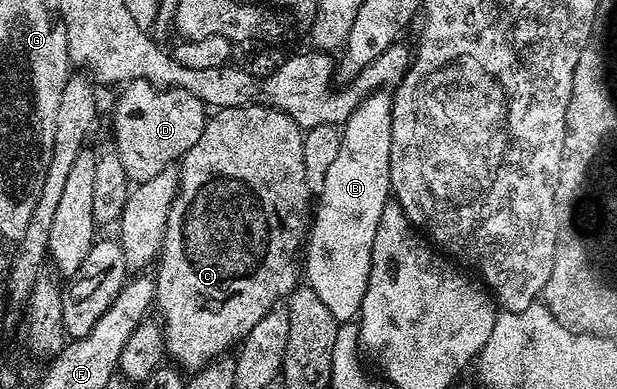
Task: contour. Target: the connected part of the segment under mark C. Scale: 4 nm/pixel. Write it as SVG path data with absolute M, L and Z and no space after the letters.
M243 106L242 108L220 108L207 119L198 144L185 152L178 163L180 188L176 192L174 204L168 210L168 223L164 233L164 247L158 255L158 265L154 270L156 283L155 309L160 309L159 317L164 327L164 349L167 357L181 371L203 370L209 362L227 355L228 350L244 341L245 336L270 311L277 309L279 300L287 299L302 278L302 255L310 237L310 219L314 214L314 195L306 184L306 160L302 160L304 130L288 114L269 106Z

